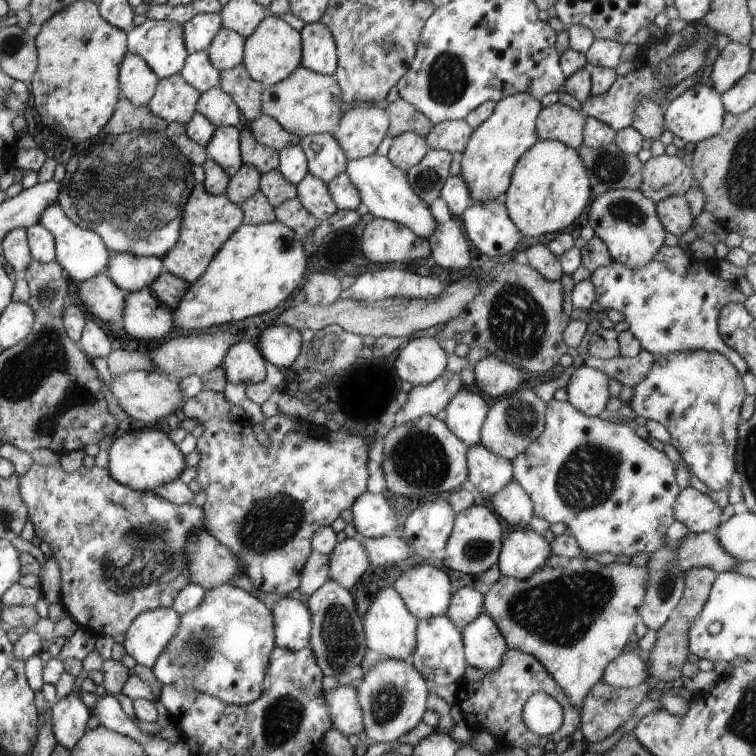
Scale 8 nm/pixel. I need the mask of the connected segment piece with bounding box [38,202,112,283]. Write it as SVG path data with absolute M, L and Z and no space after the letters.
M58 202L44 209L38 223L44 225L44 228L52 233L55 240L55 260L60 263L64 270L68 271L73 283L88 280L90 277L95 277L99 272L106 272L112 252L103 241L103 237L95 231L76 226Z

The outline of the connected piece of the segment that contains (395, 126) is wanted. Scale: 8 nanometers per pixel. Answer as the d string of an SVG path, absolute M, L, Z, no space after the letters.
M400 97L390 104L388 103L385 110L390 116L390 126L388 127L390 140L402 133L416 133L425 137L434 126L427 115L416 110L412 103L406 102Z

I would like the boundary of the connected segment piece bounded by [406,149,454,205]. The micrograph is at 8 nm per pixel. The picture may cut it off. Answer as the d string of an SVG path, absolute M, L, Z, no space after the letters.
M428 149L422 161L406 170L418 196L429 205L439 197L454 154L446 149Z

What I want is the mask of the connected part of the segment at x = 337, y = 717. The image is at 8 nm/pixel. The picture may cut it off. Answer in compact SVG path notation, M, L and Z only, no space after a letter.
M349 685L337 686L323 692L323 697L330 709L332 723L346 738L350 734L359 735L363 730L363 710L360 708L359 699L357 698L356 689Z

